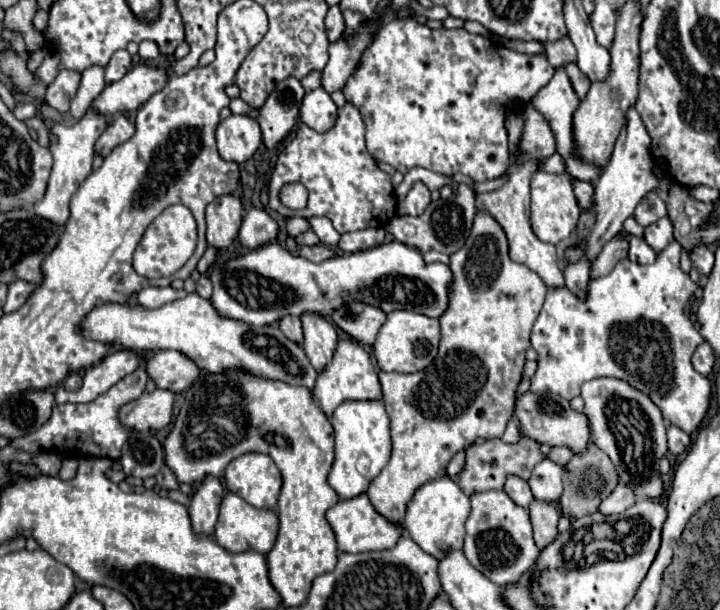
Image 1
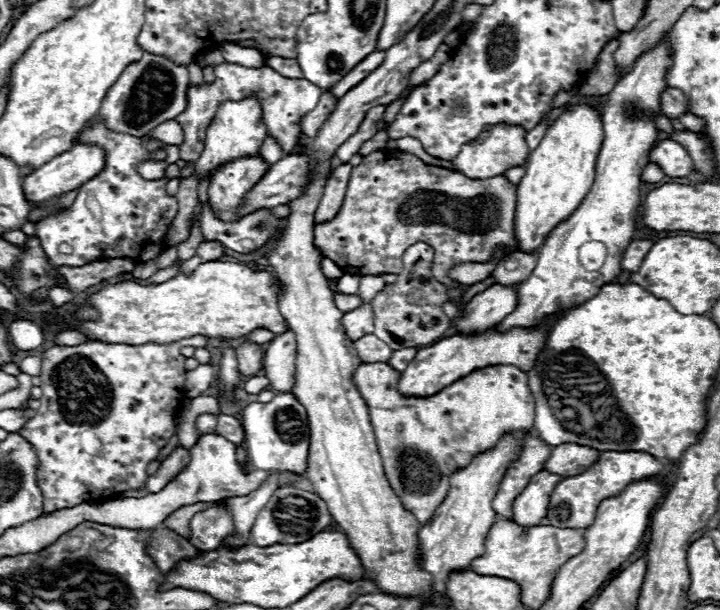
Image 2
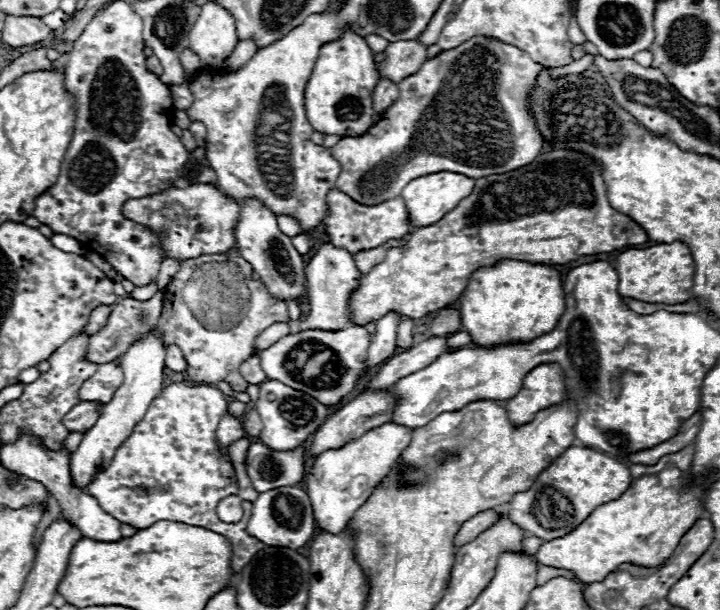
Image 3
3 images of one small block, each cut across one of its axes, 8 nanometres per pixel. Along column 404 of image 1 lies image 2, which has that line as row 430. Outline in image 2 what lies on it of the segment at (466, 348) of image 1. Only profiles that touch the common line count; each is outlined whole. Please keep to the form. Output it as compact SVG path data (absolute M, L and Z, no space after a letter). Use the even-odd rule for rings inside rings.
M360 362L352 374L352 382L356 384L358 392L368 404L371 424L376 438L376 446L380 450L384 472L398 494L402 506L410 510L420 524L432 518L436 506L444 502L448 488L450 488L450 474L468 466L472 458L488 446L494 446L500 434L508 430L532 428L534 426L534 398L528 386L528 376L524 370L510 366L510 364L496 364L486 366L470 372L468 376L452 382L450 386L442 388L434 396L404 396L398 392L398 380L402 372L394 370L388 362Z

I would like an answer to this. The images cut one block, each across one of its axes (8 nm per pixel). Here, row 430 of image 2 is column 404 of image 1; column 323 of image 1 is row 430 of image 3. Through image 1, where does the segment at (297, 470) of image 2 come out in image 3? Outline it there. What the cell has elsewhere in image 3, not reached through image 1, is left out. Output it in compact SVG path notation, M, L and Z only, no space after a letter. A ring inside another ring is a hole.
M266 380L266 382L259 384L258 387L259 399L258 403L255 404L255 409L263 422L260 440L270 450L288 452L288 450L294 450L294 448L302 446L302 442L306 442L308 436L314 434L328 416L328 408L324 404L320 404L316 398L312 398L312 396L300 392L300 390L294 390L290 386L284 386L282 382ZM280 406L282 406L282 410L280 410Z

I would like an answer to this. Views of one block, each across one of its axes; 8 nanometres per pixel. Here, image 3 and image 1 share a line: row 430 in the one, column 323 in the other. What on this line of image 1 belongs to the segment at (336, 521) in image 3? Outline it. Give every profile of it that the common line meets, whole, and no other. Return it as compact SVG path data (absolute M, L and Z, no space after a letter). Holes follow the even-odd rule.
M352 338L338 340L330 364L326 364L324 370L318 372L318 378L314 384L314 396L320 402L320 406L328 418L332 416L332 412L336 410L336 404L340 404L340 400L382 400L378 374L374 372L370 356L360 342L356 342Z

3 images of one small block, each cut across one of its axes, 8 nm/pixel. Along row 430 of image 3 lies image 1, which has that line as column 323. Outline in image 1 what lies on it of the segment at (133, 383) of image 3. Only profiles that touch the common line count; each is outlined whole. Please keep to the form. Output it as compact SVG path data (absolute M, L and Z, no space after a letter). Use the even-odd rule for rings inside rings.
M320 86L304 94L300 102L300 122L316 128L318 132L326 132L336 122L336 104L330 94Z

